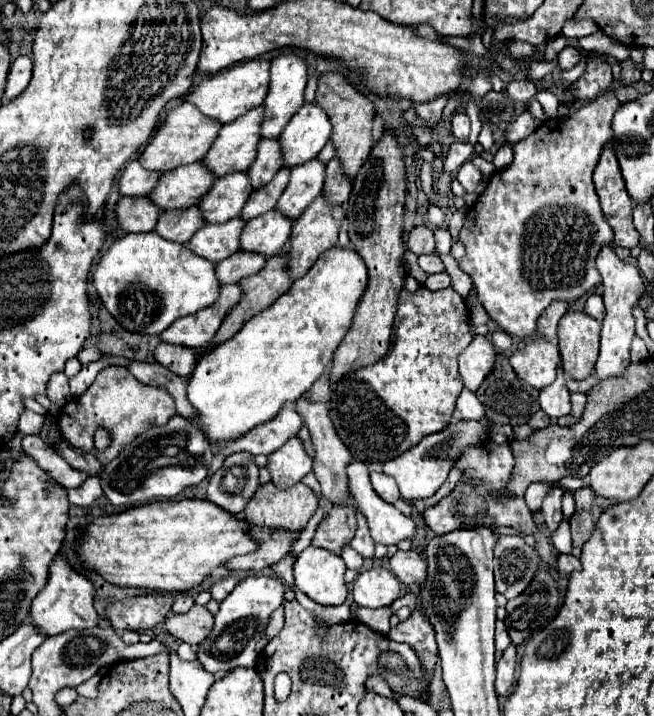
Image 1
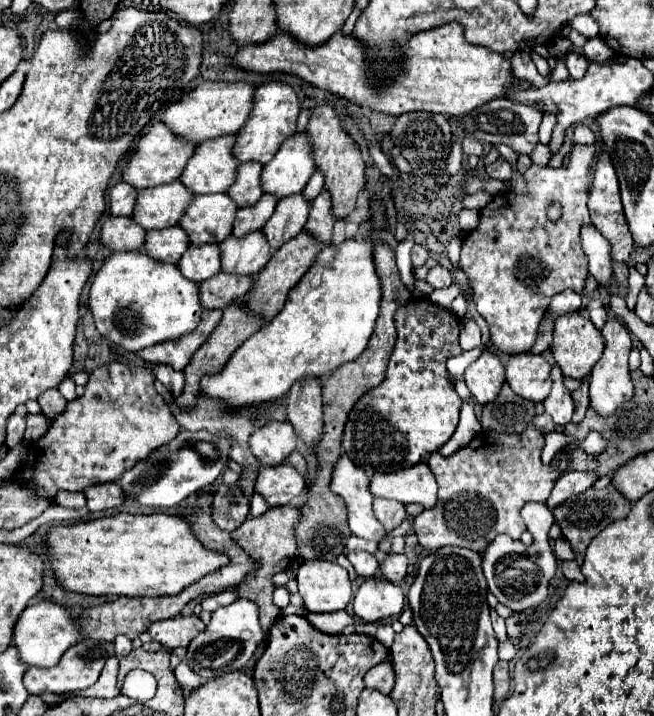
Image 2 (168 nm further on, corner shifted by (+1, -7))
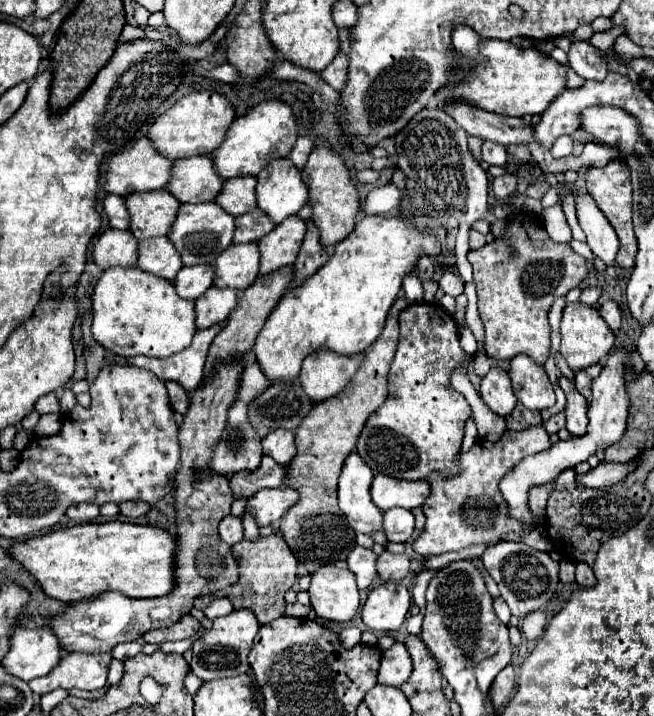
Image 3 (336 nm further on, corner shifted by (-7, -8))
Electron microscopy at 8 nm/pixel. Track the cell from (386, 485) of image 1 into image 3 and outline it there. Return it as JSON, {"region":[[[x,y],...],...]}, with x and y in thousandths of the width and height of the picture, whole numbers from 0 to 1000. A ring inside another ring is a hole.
{"region":[[[595,709],[586,718],[586,743],[592,757],[622,757],[631,749],[635,723],[619,709]]]}

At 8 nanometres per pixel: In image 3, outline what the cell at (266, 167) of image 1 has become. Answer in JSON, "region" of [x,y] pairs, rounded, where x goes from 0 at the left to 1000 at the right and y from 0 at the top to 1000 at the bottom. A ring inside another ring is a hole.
{"region":[[[369,246],[369,249],[350,249],[341,254],[338,268],[332,271],[329,282],[347,293],[347,299],[369,302],[393,288],[390,282],[390,246]]]}

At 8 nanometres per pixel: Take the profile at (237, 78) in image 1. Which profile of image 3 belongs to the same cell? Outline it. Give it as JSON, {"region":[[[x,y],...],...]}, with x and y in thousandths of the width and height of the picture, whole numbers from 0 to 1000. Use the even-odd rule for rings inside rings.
{"region":[[[307,126],[307,128],[292,128],[280,134],[261,151],[255,151],[246,162],[240,162],[225,182],[225,190],[231,193],[234,207],[246,218],[258,223],[274,223],[274,221],[326,212],[341,198],[353,170],[356,170],[356,151],[350,140],[341,131]]]}

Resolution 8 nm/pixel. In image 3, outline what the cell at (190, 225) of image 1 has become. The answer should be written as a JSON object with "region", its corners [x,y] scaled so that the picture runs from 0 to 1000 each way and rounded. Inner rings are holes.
{"region":[[[252,330],[213,338],[209,355],[213,355],[209,374],[222,377],[234,385],[265,391],[271,385],[271,380],[277,377],[277,360]]]}

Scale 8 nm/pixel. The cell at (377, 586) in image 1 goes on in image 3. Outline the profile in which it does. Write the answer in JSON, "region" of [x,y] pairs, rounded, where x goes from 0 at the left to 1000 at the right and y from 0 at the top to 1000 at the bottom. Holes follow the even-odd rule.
{"region":[[[589,813],[570,821],[555,846],[555,869],[573,883],[610,880],[628,849],[628,830],[616,816]]]}

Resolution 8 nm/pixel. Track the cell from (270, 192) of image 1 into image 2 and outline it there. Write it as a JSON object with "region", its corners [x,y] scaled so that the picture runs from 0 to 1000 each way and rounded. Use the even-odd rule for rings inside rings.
{"region":[[[408,270],[390,286],[365,292],[359,311],[356,311],[356,328],[372,331],[378,325],[399,320],[411,309],[411,303],[417,300],[420,286],[424,286],[424,275],[411,275],[411,270]]]}

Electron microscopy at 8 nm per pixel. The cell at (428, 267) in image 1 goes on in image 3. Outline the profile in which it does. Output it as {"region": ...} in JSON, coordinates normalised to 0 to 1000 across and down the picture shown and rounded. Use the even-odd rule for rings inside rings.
{"region":[[[683,377],[683,380],[677,383],[677,388],[671,391],[671,399],[674,399],[674,405],[677,405],[680,411],[687,411],[687,413],[693,413],[693,416],[708,408],[708,394],[705,394],[705,388],[702,388],[696,380],[690,380],[690,377]]]}

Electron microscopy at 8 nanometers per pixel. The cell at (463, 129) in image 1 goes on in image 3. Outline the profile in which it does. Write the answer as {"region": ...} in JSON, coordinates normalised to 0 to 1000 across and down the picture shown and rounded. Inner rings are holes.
{"region":[[[742,198],[739,201],[739,223],[754,232],[772,232],[775,229],[775,207],[760,198]]]}

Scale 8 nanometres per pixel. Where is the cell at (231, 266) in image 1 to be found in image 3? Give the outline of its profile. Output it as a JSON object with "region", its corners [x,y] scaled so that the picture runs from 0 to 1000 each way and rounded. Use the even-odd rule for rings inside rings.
{"region":[[[323,399],[307,416],[298,419],[298,455],[304,461],[320,458],[326,453],[335,453],[347,447],[353,433],[362,427],[362,405],[356,402],[329,402]]]}

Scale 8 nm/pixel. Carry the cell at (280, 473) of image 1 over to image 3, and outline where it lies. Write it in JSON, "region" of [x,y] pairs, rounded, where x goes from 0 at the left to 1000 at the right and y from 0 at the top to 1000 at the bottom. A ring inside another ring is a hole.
{"region":[[[405,682],[378,698],[375,715],[384,715],[393,735],[420,735],[430,721],[457,698],[448,682]]]}

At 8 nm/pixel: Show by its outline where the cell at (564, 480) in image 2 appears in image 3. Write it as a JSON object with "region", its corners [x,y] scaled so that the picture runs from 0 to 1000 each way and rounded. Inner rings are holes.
{"region":[[[968,642],[962,648],[959,645],[956,648],[919,645],[913,654],[901,656],[901,662],[888,665],[882,670],[882,676],[901,679],[901,682],[928,682],[928,679],[950,673],[950,668],[959,668],[959,662],[965,662],[971,654],[974,654],[974,642]]]}

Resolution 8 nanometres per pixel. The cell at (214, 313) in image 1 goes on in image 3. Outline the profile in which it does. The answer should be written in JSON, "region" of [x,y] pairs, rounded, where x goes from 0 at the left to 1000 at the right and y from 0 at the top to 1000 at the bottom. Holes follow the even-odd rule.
{"region":[[[344,450],[329,453],[317,461],[301,461],[289,486],[283,486],[277,494],[265,494],[265,500],[240,503],[240,500],[225,500],[225,497],[206,497],[206,500],[197,500],[194,506],[209,514],[231,517],[249,534],[261,531],[280,539],[280,545],[295,547],[298,539],[304,539],[301,534],[307,534],[310,528],[310,511],[313,511],[320,480],[326,478],[329,466],[335,466],[341,455]]]}

